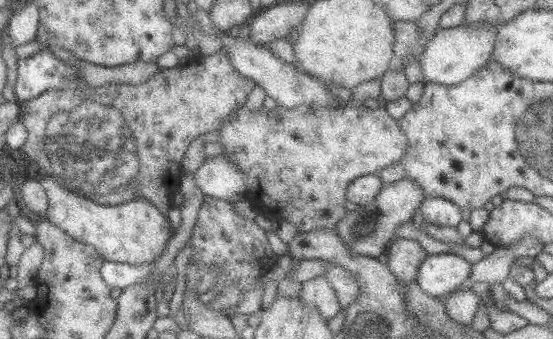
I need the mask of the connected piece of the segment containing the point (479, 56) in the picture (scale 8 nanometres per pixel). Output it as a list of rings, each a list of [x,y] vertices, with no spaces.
[[[488,21],[445,29],[438,28],[427,40],[425,49],[418,60],[422,83],[452,86],[467,80],[492,59],[496,31],[497,25]]]

